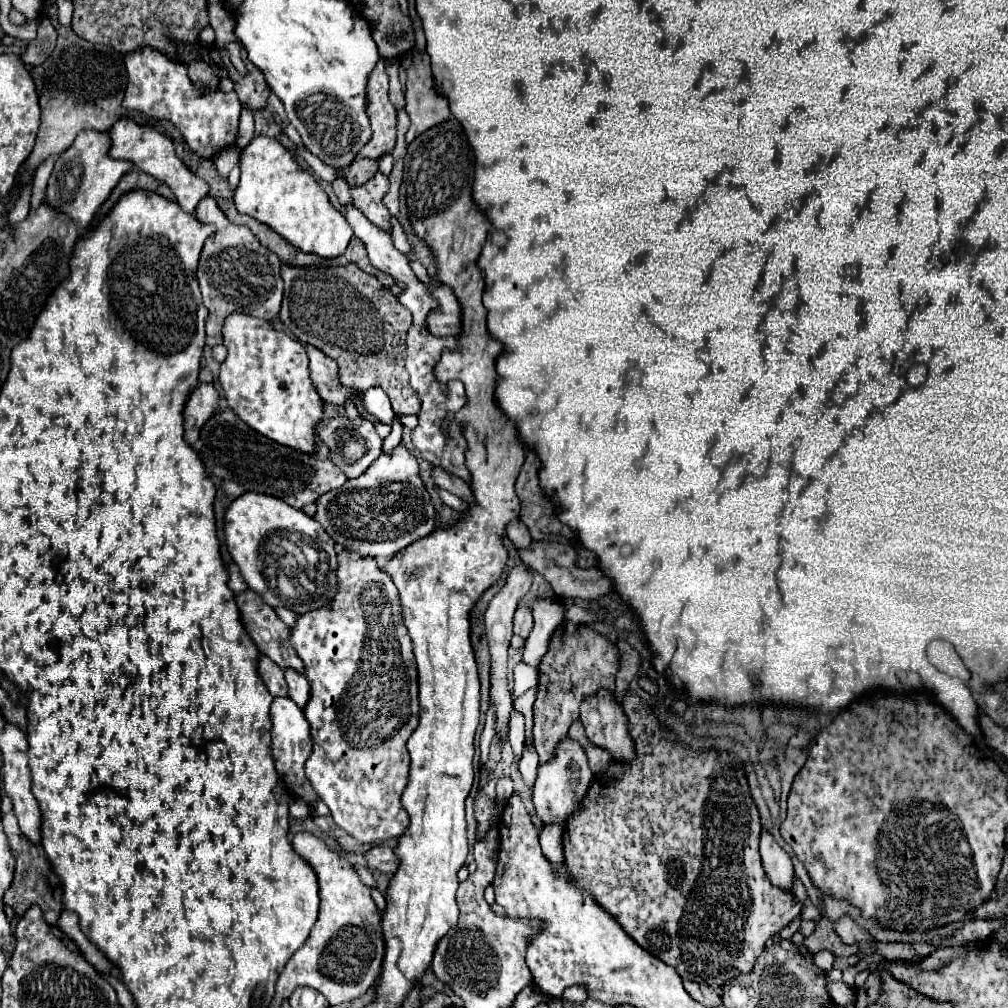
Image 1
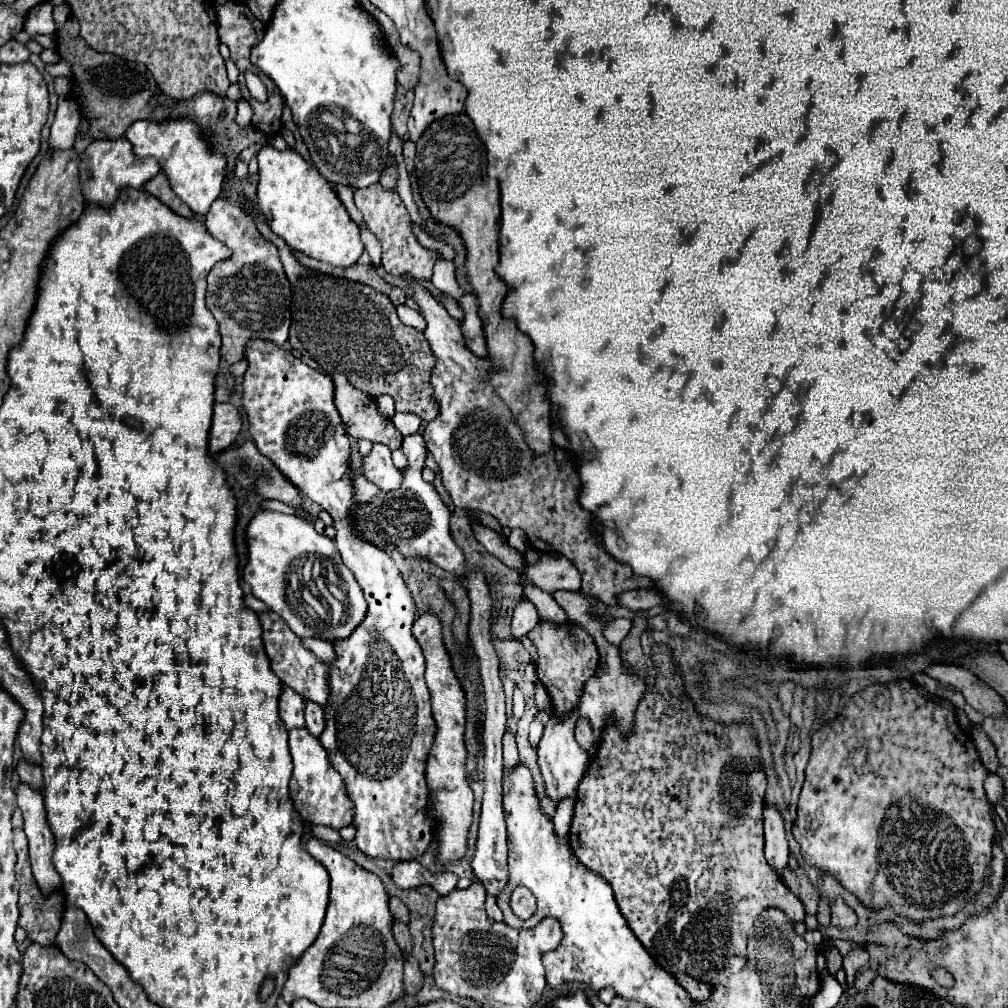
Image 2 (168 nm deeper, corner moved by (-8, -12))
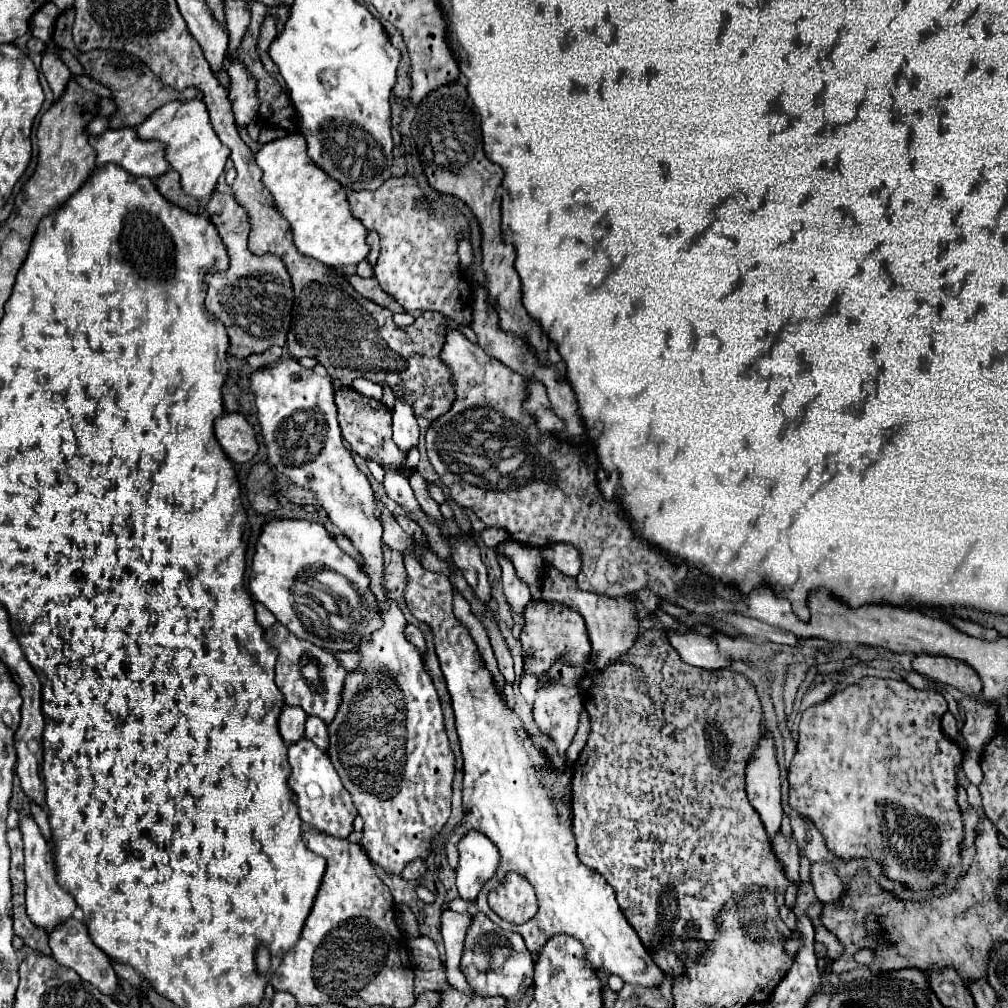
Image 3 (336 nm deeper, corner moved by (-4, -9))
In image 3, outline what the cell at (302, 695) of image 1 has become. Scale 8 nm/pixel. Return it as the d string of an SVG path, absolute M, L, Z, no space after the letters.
M307 717L307 731L305 731L305 737L311 739L321 751L327 751L329 733L327 733L327 725L325 725L319 717Z

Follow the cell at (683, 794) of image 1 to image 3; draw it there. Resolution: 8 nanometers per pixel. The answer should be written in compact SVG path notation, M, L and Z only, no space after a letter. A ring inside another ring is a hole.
M647 629L635 639L633 647L627 651L627 657L619 657L619 661L605 667L603 671L587 671L581 677L577 689L583 697L585 711L591 717L591 733L589 733L587 745L583 747L579 759L573 765L573 833L577 839L577 855L581 863L585 863L589 869L603 875L607 883L613 885L621 911L625 913L627 921L637 931L645 947L663 945L665 949L677 955L699 959L707 949L707 939L711 941L717 937L719 907L723 907L725 901L735 891L745 891L751 885L763 885L777 893L777 891L785 891L789 885L783 865L775 857L771 841L767 841L767 833L763 833L763 823L759 821L759 813L751 809L751 803L747 801L747 793L745 793L747 755L757 743L759 725L763 721L763 711L761 711L761 703L755 693L755 687L747 677L731 669L705 671L705 669L683 663L675 647L669 643L667 631ZM607 683L619 683L619 687L607 693Z

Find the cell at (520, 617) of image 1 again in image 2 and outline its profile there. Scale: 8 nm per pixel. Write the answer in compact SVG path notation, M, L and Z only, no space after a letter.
M523 600L523 602L515 608L515 612L513 612L511 634L513 634L515 640L521 640L521 638L527 636L537 624L539 624L537 608L535 608L529 600Z

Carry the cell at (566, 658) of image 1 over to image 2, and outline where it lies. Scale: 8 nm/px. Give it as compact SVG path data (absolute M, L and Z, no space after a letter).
M539 622L535 630L531 630L529 640L537 646L539 660L537 660L537 678L545 686L549 698L551 698L551 712L559 718L567 716L573 706L579 704L583 696L585 682L597 672L599 668L599 650L593 642L593 638L583 628L573 628L575 624L563 624L553 626L549 622Z

